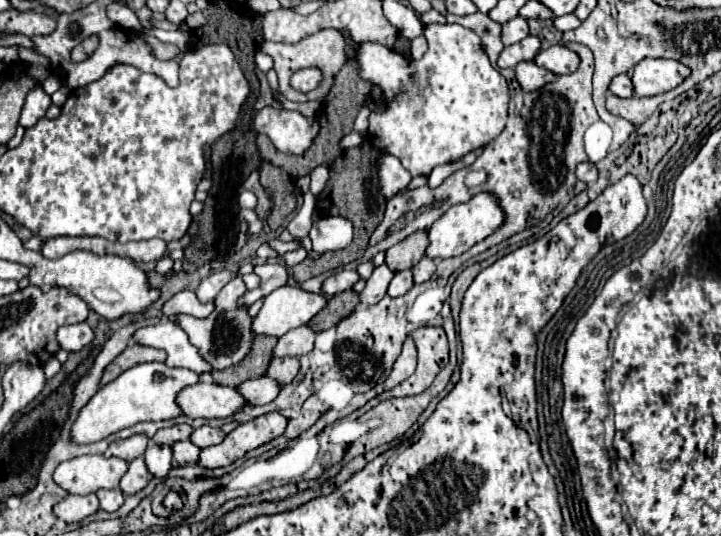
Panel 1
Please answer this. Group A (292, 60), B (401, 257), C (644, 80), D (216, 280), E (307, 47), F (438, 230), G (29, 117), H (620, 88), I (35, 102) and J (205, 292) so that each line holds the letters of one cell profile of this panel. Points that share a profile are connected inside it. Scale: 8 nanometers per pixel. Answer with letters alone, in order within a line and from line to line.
A E
B
C
D J
F
G I
H

